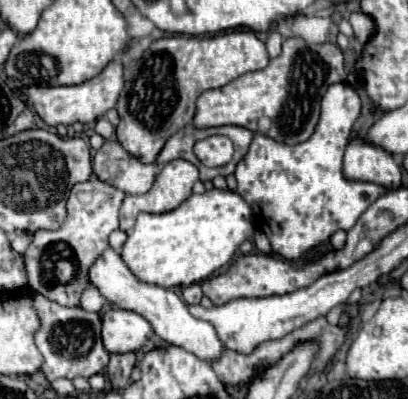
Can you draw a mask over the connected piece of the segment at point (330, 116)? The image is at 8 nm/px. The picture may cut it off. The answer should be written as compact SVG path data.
M332 84L322 96L322 112L314 134L300 144L282 144L264 134L254 134L248 154L236 168L238 192L254 208L254 224L262 230L272 250L296 262L308 250L326 244L336 230L350 230L358 216L388 188L372 182L348 180L342 172L342 156L348 132L358 120L362 100L346 84Z

